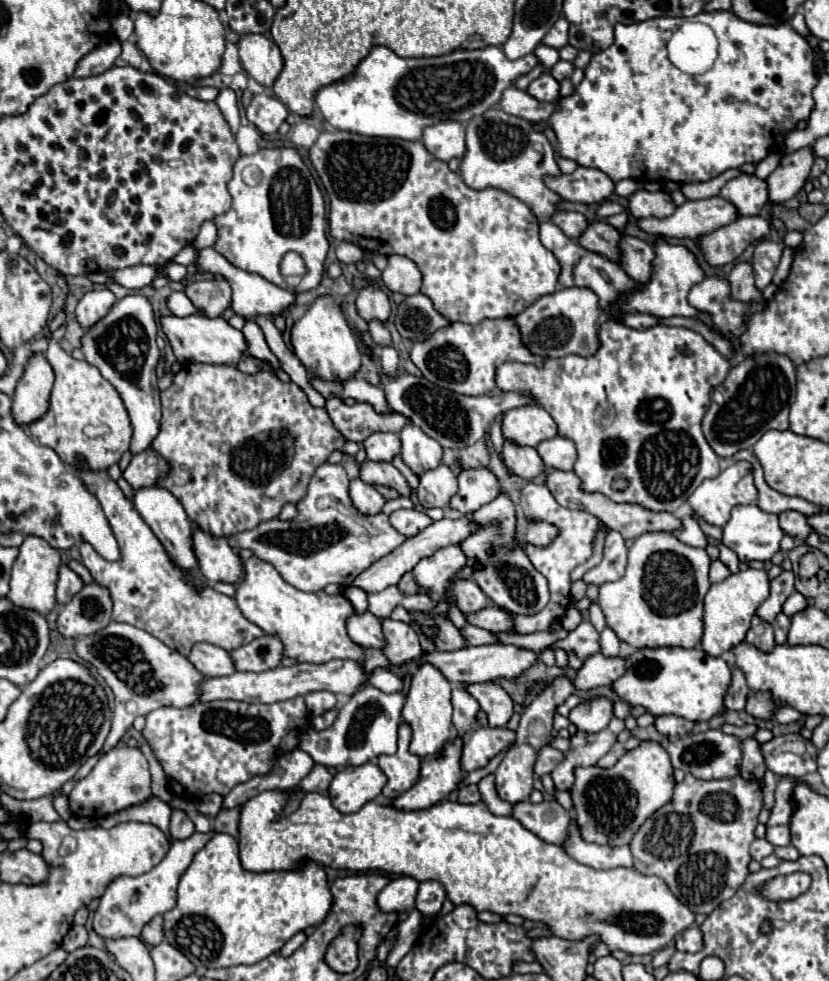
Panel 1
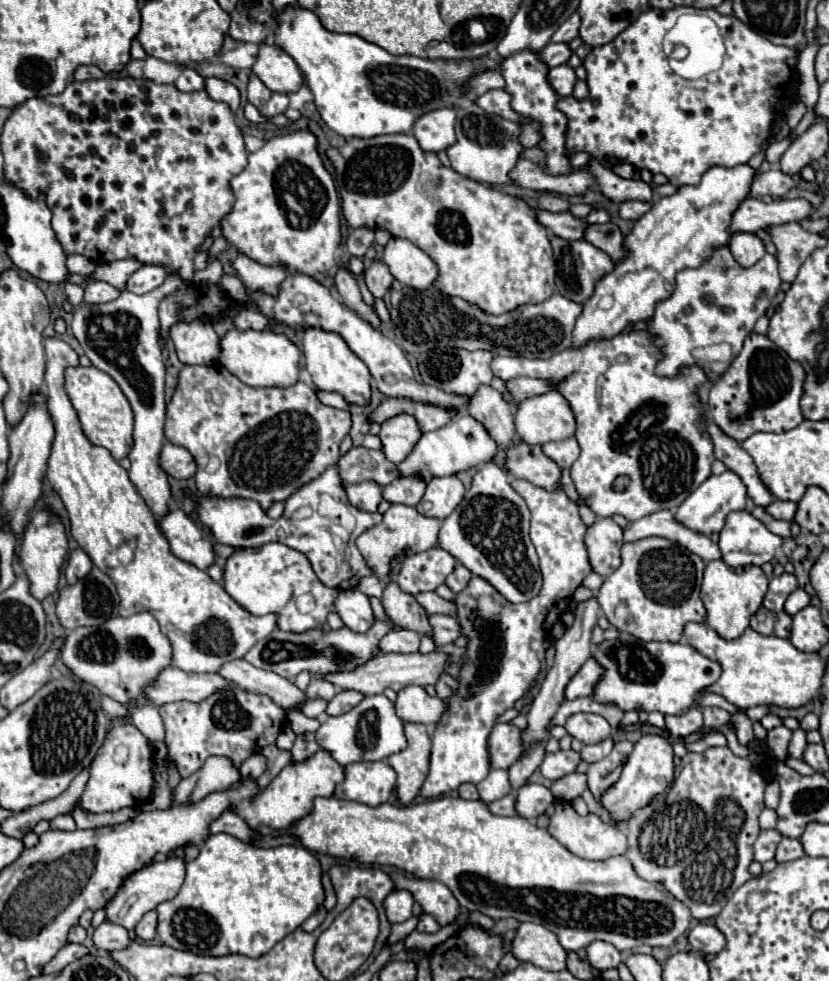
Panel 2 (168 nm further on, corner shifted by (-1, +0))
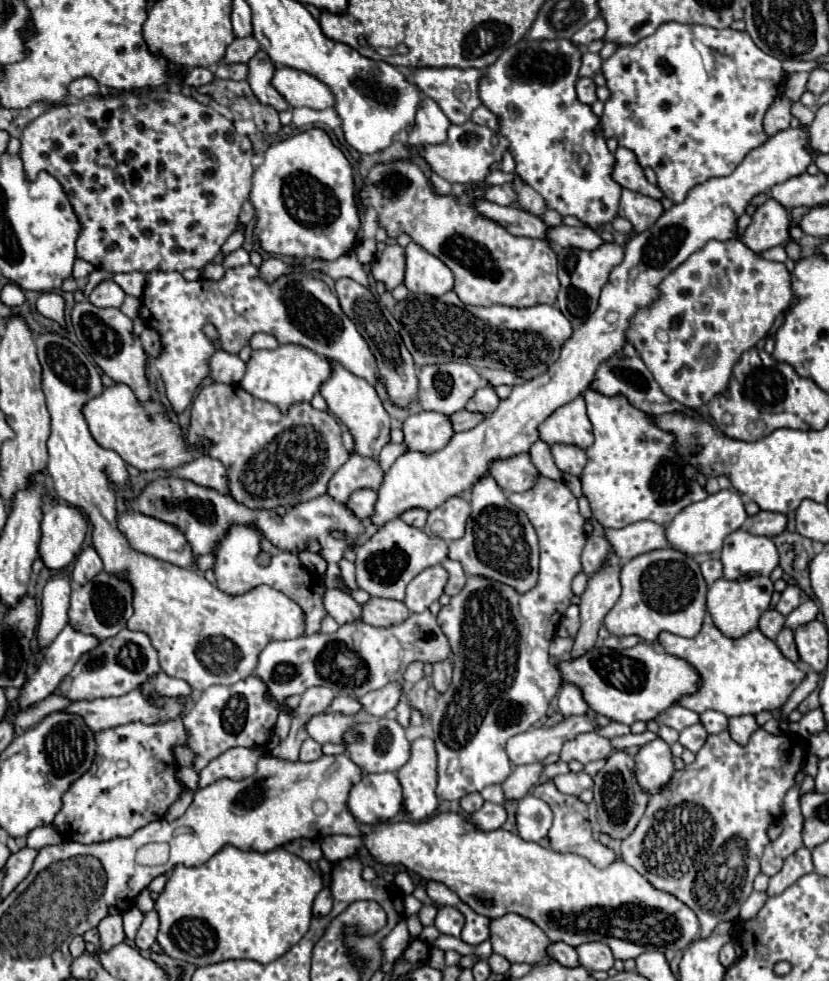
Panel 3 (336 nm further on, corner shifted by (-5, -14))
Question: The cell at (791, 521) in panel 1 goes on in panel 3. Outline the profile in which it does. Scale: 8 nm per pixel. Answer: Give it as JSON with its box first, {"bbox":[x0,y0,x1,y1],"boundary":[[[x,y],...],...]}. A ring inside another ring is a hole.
{"bbox":[751,512,787,538],"boundary":[[[759,512],[757,516],[753,516],[751,534],[773,538],[773,536],[779,536],[781,532],[785,532],[785,528],[787,528],[787,516],[785,514]]]}

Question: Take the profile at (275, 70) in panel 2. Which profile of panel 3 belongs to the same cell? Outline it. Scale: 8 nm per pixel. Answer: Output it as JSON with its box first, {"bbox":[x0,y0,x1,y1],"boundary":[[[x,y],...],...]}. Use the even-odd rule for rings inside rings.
{"bbox":[271,66,335,110],"boundary":[[[277,66],[271,78],[271,84],[293,108],[307,106],[315,110],[325,110],[325,108],[331,108],[335,102],[331,90],[323,82],[295,68]]]}

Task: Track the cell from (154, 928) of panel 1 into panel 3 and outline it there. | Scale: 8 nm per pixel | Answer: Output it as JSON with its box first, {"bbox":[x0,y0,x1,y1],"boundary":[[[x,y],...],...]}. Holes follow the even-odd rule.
{"bbox":[135,910,159,950],"boundary":[[[155,910],[147,912],[145,914],[145,920],[137,932],[137,938],[135,938],[135,944],[139,950],[149,950],[153,944],[155,944],[155,938],[157,938],[157,932],[159,932],[159,916]]]}

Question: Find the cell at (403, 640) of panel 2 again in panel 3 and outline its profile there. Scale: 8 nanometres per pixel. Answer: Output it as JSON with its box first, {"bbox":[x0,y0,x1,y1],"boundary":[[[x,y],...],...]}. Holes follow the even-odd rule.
{"bbox":[403,662,425,684],"boundary":[[[411,662],[411,664],[407,666],[405,674],[403,674],[403,678],[405,678],[407,684],[419,682],[423,676],[425,676],[425,674],[423,674],[423,662]]]}

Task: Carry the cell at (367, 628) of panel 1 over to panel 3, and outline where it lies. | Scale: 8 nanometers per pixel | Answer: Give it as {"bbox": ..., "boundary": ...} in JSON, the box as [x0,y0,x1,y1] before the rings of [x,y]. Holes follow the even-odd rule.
{"bbox":[323,590,361,626],"boundary":[[[325,590],[323,602],[325,610],[337,620],[339,626],[361,620],[361,604],[357,604],[349,594],[343,594],[341,590]]]}

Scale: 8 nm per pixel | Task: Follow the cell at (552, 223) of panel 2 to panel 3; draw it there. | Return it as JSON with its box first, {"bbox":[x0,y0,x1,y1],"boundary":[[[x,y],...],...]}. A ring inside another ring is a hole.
{"bbox":[473,200,549,240],"boundary":[[[475,200],[473,204],[481,216],[495,220],[503,228],[507,228],[513,236],[547,240],[549,226],[539,216],[531,216],[531,212],[525,212],[525,210],[513,208],[513,206],[499,206],[489,200]]]}

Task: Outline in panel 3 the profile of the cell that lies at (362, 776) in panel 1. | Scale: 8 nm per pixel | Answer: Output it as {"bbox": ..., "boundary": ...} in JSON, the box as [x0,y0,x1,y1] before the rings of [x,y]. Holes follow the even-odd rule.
{"bbox":[349,772,403,824],"boundary":[[[393,772],[363,774],[361,782],[349,792],[349,812],[361,824],[391,820],[403,804],[401,784]]]}

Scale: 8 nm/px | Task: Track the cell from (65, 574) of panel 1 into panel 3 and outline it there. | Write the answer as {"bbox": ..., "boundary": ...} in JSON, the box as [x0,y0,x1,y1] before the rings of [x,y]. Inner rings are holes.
{"bbox":[73,548,103,586],"boundary":[[[85,548],[79,552],[79,556],[75,558],[73,564],[73,582],[83,586],[87,582],[91,582],[99,572],[103,570],[103,564],[99,560],[99,554],[95,552],[95,548]]]}

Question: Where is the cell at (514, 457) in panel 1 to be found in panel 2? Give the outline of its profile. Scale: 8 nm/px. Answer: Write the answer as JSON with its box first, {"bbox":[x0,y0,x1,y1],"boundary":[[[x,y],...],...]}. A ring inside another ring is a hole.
{"bbox":[465,386,519,450],"boundary":[[[479,386],[479,390],[469,396],[465,412],[483,422],[483,426],[491,432],[501,450],[507,450],[519,442],[515,438],[513,410],[505,402],[503,394],[493,390],[491,386]]]}

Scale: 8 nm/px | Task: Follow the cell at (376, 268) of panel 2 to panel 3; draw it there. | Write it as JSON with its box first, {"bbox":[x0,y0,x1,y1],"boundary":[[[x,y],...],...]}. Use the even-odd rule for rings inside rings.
{"bbox":[371,244,405,292],"boundary":[[[399,244],[387,246],[371,268],[375,282],[383,282],[387,292],[391,292],[403,282],[403,272],[405,272],[405,260],[403,260],[403,248]]]}

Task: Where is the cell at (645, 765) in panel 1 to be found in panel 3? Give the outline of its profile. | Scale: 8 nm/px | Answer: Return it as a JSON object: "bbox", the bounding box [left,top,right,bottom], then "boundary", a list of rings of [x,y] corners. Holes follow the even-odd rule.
{"bbox":[635,738,673,796],"boundary":[[[661,738],[645,744],[637,752],[635,762],[635,778],[641,790],[649,796],[659,794],[673,778],[673,756],[669,744],[665,744]]]}

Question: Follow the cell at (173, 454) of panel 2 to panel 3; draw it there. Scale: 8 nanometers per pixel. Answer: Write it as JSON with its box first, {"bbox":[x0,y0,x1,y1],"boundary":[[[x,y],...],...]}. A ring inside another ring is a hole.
{"bbox":[177,454,228,494],"boundary":[[[205,454],[187,462],[187,464],[183,464],[183,466],[179,466],[177,476],[185,478],[185,480],[191,480],[199,486],[213,488],[213,490],[222,494],[228,491],[227,472],[225,472],[223,464],[219,464],[217,460],[211,460]]]}

